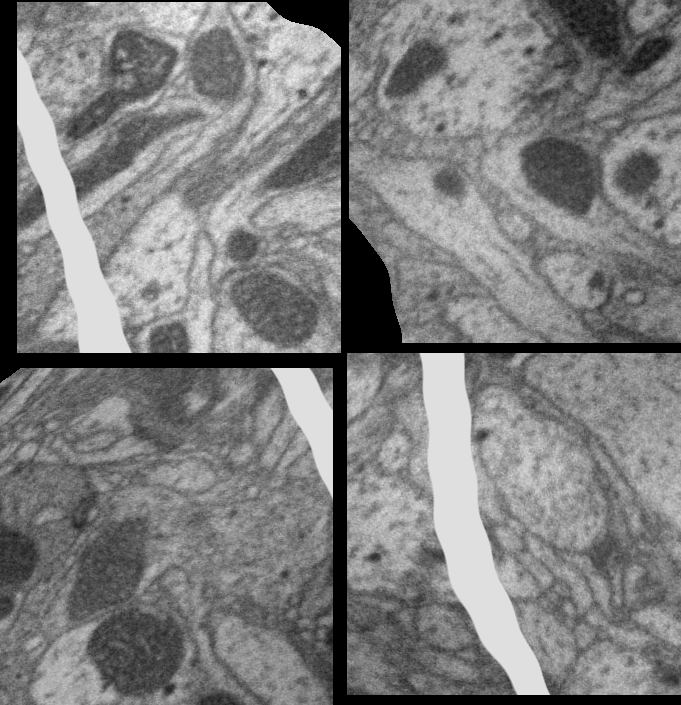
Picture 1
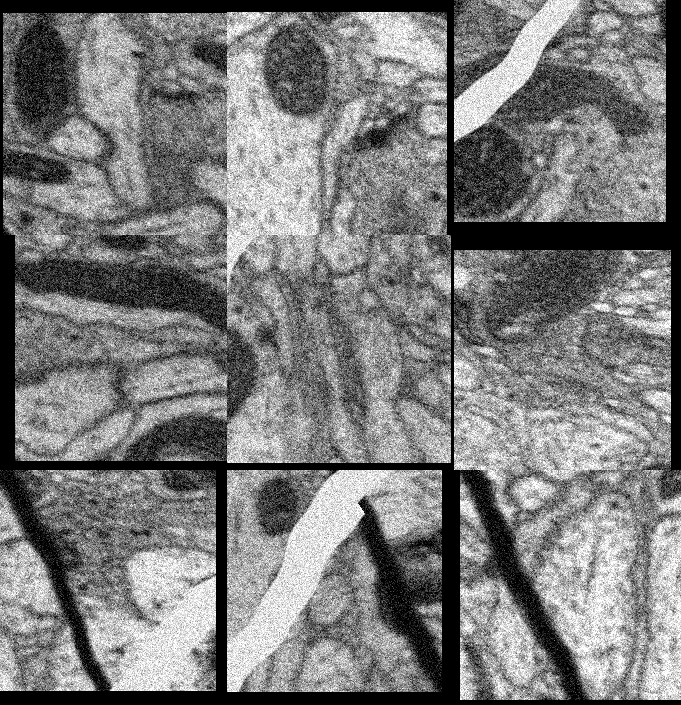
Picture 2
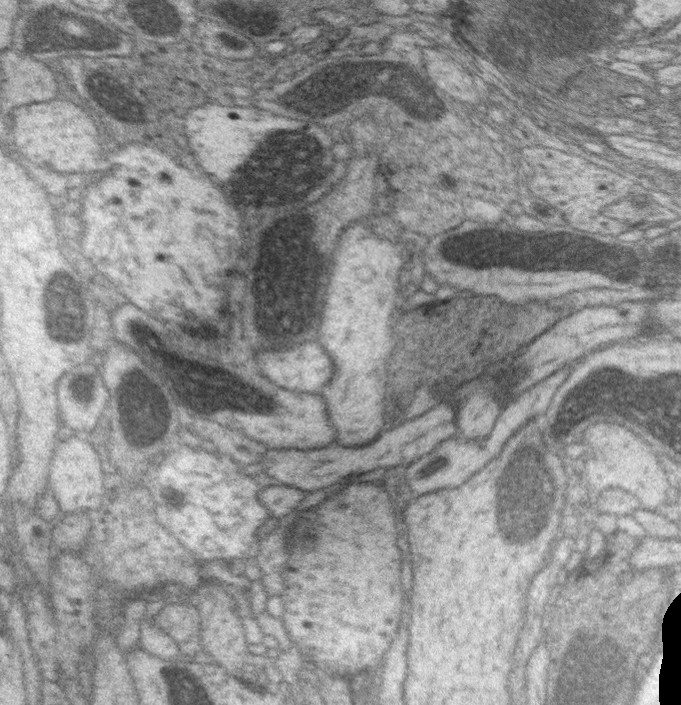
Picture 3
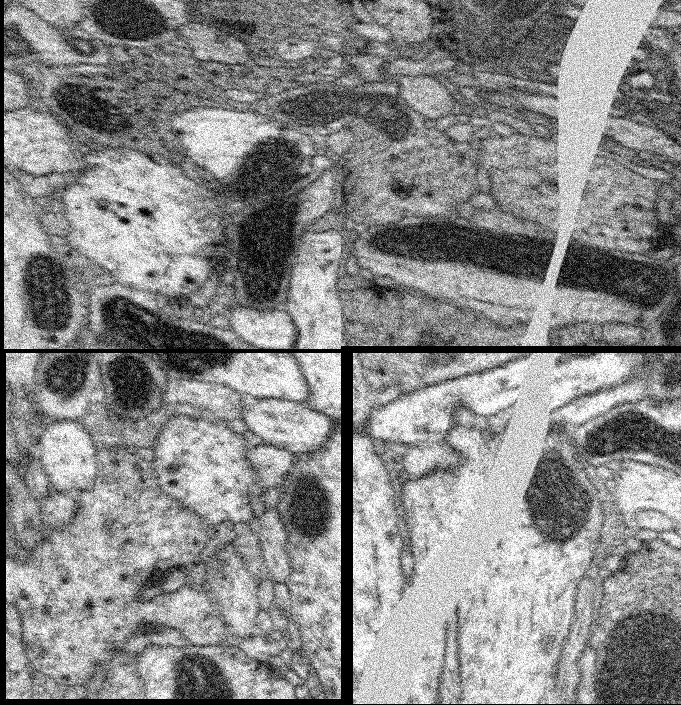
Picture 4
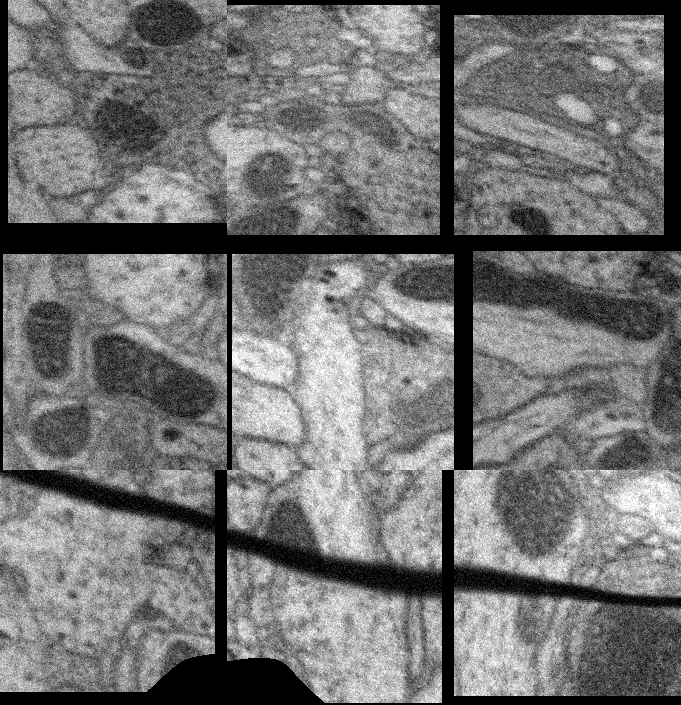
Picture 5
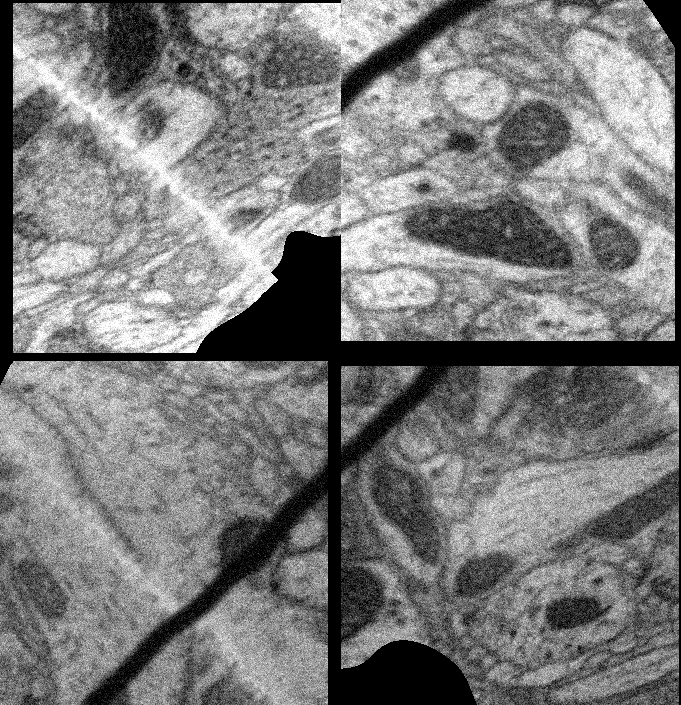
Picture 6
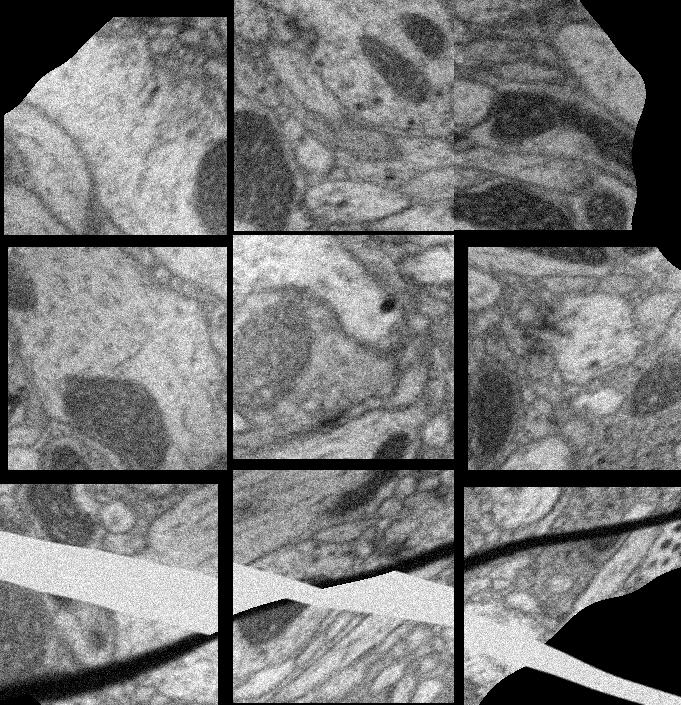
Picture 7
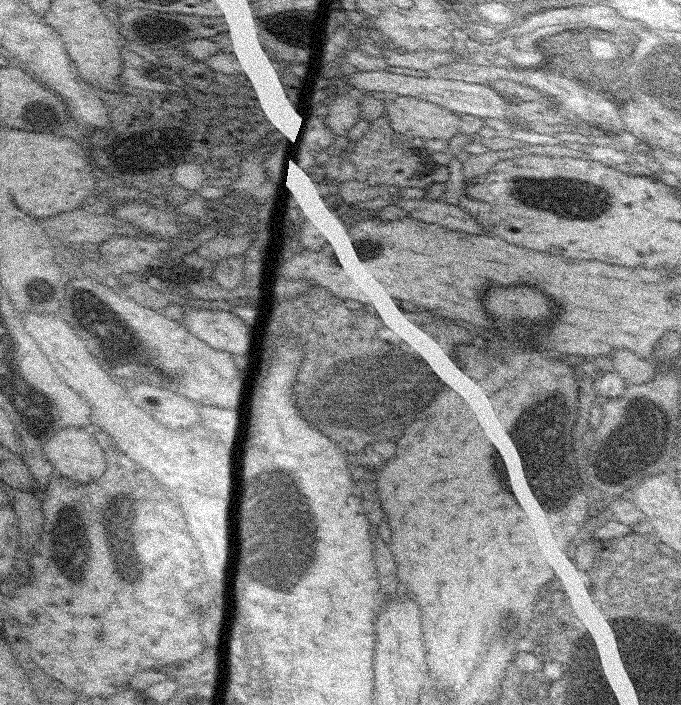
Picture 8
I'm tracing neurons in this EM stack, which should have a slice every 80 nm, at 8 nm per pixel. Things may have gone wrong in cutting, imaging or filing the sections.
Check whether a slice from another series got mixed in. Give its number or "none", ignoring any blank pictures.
none

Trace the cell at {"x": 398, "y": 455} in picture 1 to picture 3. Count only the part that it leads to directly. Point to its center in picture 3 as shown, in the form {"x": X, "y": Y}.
{"x": 283, "y": 500}

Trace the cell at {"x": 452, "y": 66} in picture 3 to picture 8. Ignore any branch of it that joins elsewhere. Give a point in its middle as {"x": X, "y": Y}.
{"x": 414, "y": 117}

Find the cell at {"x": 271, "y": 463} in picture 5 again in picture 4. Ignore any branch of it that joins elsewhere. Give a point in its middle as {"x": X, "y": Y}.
{"x": 283, "y": 424}

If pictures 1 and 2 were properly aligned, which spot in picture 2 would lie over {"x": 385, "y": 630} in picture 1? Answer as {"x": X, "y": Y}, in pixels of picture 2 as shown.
{"x": 421, "y": 340}

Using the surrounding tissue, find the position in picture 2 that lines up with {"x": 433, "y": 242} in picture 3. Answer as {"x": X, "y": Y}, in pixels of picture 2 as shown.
{"x": 173, "y": 40}

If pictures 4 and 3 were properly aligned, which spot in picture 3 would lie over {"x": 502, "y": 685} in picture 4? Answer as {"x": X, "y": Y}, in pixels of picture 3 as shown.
{"x": 452, "y": 672}

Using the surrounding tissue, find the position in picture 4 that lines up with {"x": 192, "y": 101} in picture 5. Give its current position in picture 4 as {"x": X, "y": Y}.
{"x": 164, "y": 99}

